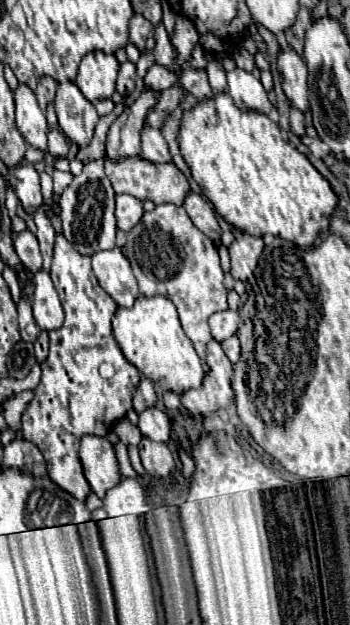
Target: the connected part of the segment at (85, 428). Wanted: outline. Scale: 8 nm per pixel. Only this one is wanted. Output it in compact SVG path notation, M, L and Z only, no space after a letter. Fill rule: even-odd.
M56 234L54 260L50 268L54 288L60 296L66 320L62 328L50 332L50 354L42 364L42 380L34 398L22 414L22 436L36 444L48 468L48 476L60 488L84 502L90 486L82 474L78 446L82 436L106 436L116 420L124 418L132 406L132 394L140 382L140 372L124 358L114 340L110 320L118 304L104 292L92 272L90 256L80 256L64 234ZM102 362L114 364L114 378L106 380L98 368ZM108 416L108 430L106 430Z

